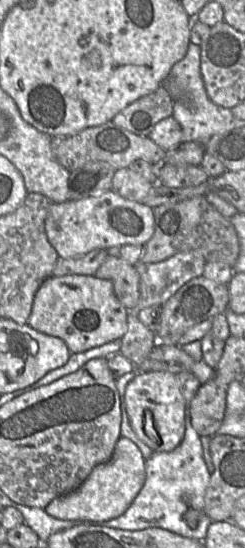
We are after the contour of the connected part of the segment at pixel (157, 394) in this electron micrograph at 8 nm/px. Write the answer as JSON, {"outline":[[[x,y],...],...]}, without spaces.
{"outline":[[[137,372],[126,386],[124,400],[132,429],[154,452],[169,452],[181,443],[185,433],[186,403],[175,373]]]}

